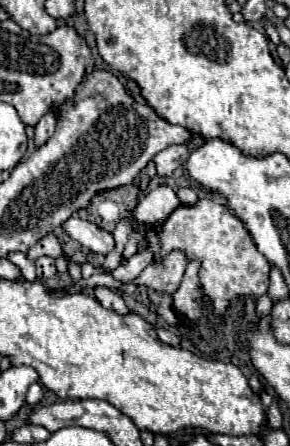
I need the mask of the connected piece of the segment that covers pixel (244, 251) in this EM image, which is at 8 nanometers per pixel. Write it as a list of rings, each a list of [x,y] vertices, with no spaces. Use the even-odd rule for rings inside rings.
[[[199,200],[195,206],[179,206],[167,222],[161,226],[161,250],[155,258],[161,258],[169,250],[179,248],[187,254],[189,260],[199,258],[199,282],[203,284],[205,292],[211,296],[215,310],[219,314],[225,312],[229,302],[235,296],[255,296],[267,292],[269,286],[269,262],[265,256],[255,248],[247,228],[239,218],[235,218],[229,208],[213,202],[213,200]]]

